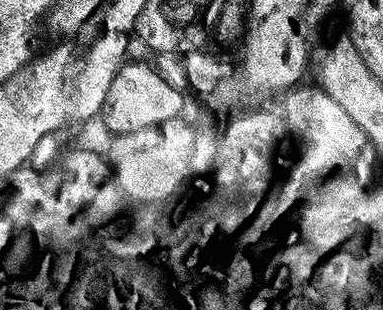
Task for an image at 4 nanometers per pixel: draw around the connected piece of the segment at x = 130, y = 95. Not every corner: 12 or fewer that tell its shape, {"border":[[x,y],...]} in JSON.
{"border":[[125,63],[108,95],[113,137],[181,119],[187,98],[158,69]]}

